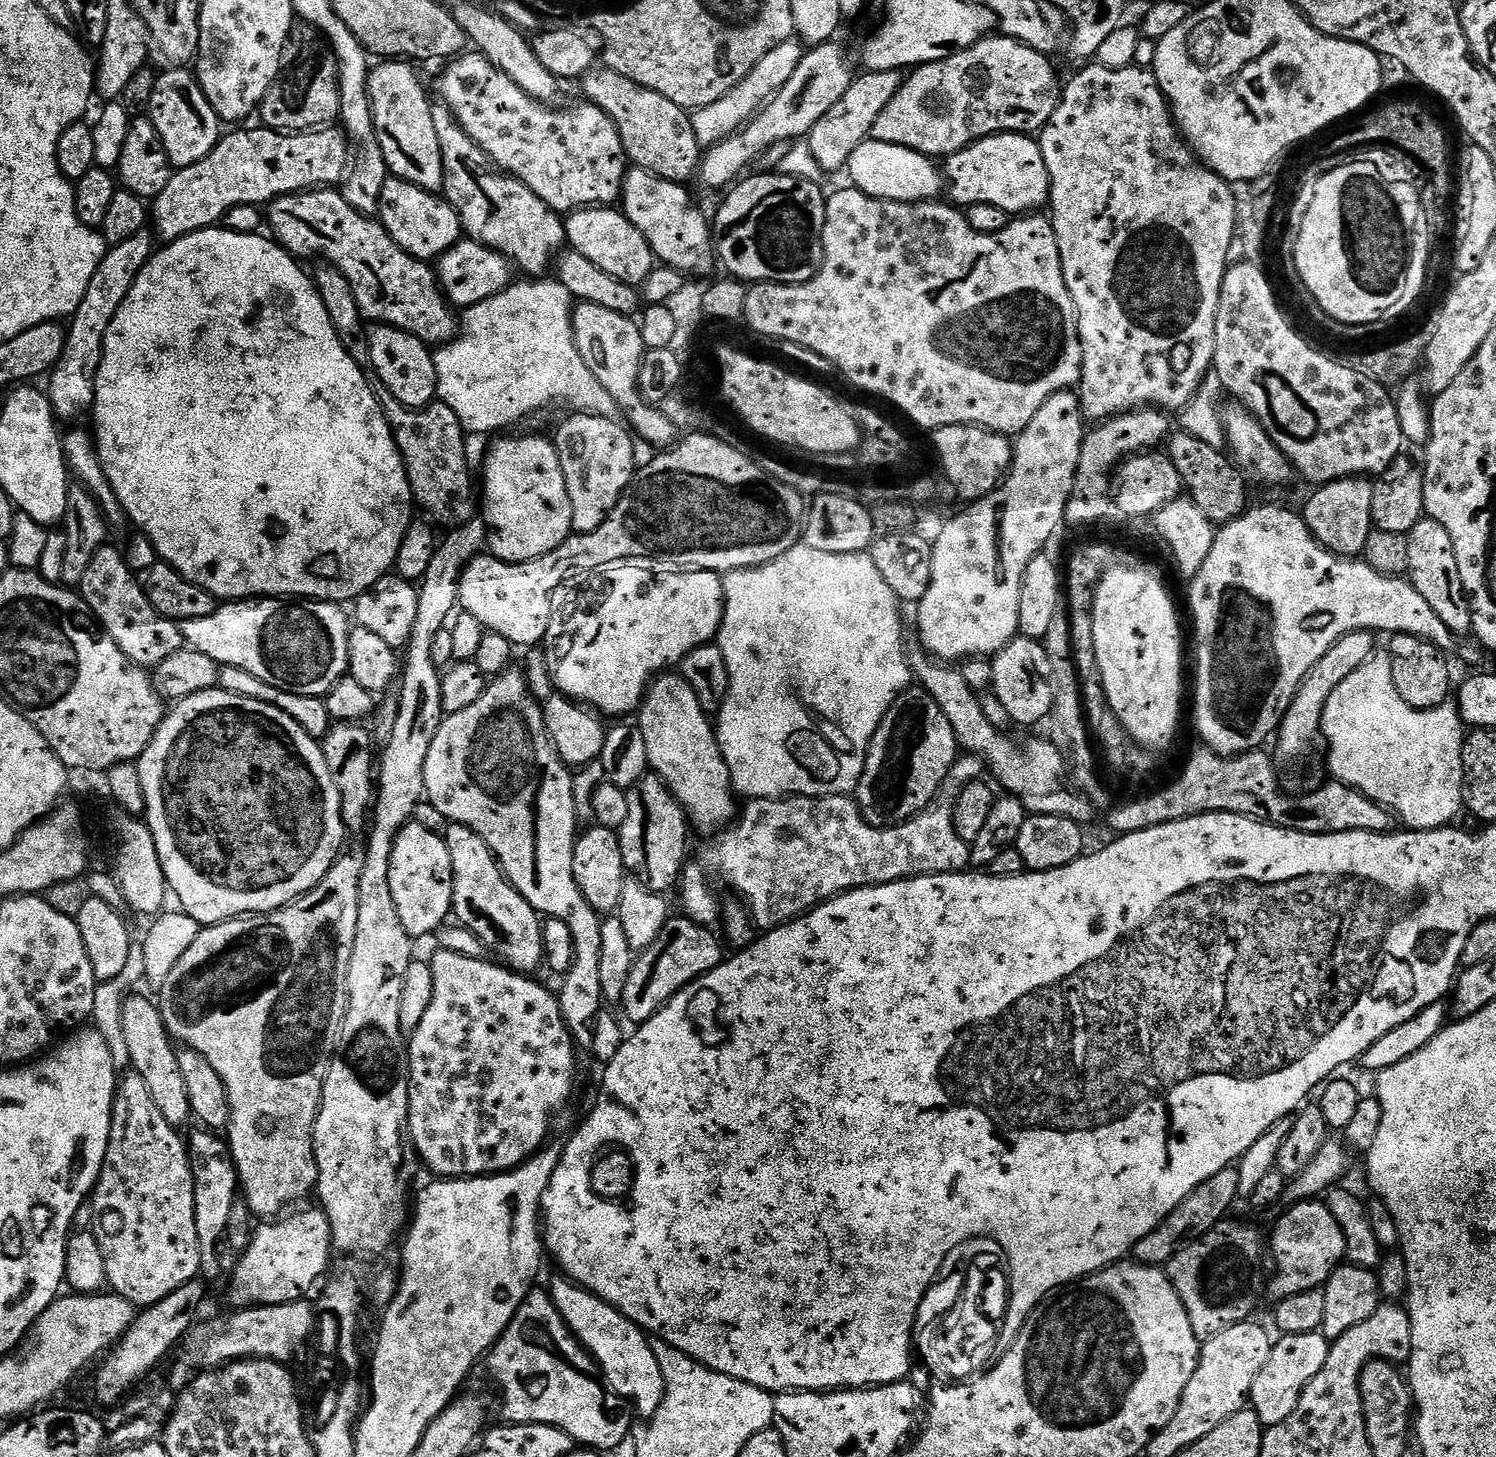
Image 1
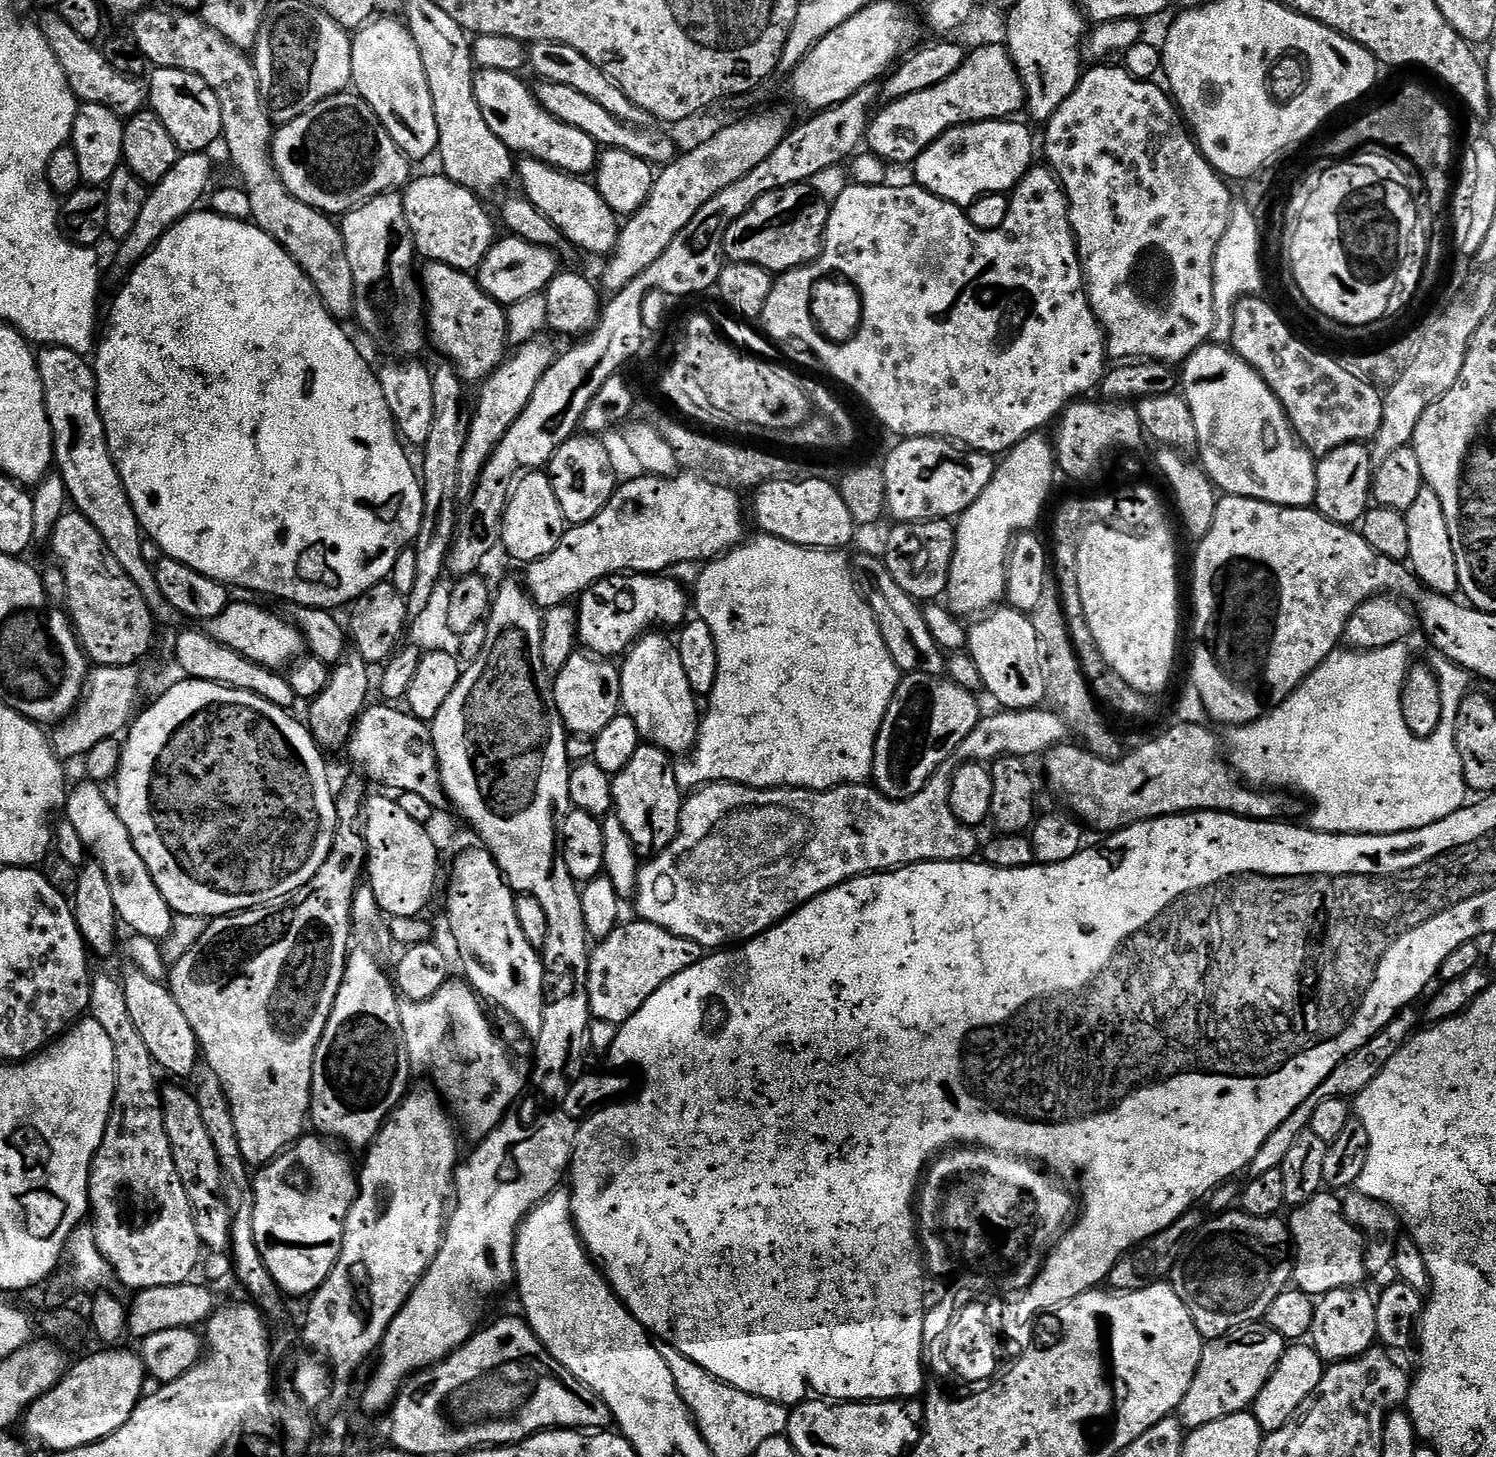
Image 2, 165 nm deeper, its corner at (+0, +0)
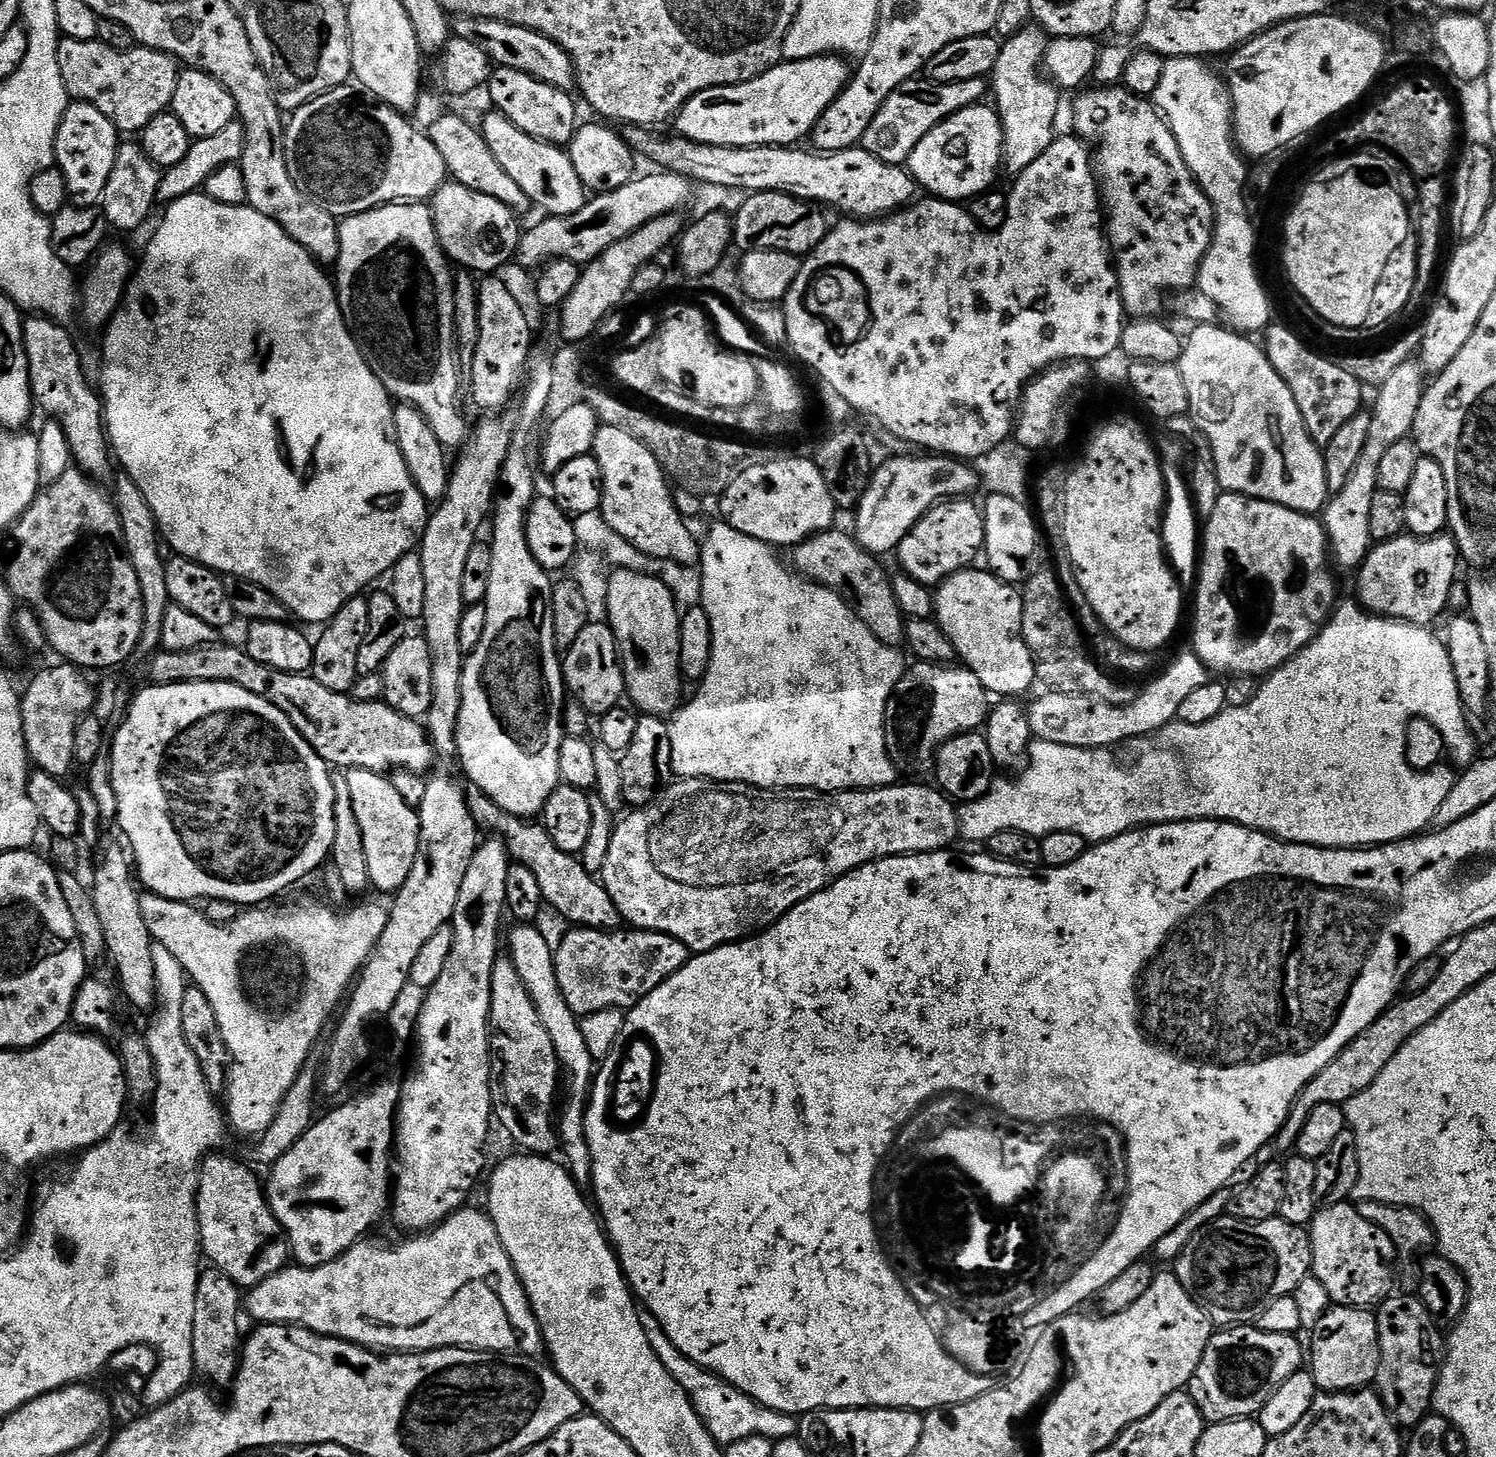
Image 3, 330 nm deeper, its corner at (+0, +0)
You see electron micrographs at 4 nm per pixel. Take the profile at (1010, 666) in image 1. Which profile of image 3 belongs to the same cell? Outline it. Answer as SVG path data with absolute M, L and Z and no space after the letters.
M987 570L955 572L934 592L934 619L954 642L963 667L970 669L989 694L996 698L1020 698L1037 683L1036 660L1022 634L1024 598L1021 589L1007 584Z

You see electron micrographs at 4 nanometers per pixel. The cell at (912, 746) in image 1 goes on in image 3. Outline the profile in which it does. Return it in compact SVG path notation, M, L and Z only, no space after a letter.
M913 663L913 668L909 667L901 676L898 686L893 690L890 702L886 706L886 722L884 723L884 733L886 734L886 750L890 754L890 758L894 762L897 773L904 772L920 772L924 767L931 765L936 758L936 751L950 738L961 736L963 732L975 732L983 729L990 711L990 694L982 686L982 682L978 682L978 678L970 669L963 666L945 666L943 664L921 664Z

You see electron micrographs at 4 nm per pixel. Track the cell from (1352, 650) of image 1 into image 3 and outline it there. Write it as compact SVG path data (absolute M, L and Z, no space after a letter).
M1405 534L1396 536L1393 540L1382 540L1369 551L1358 569L1360 577L1356 580L1355 595L1360 607L1374 616L1432 626L1443 614L1444 607L1452 596L1456 564L1458 565L1456 542L1448 534Z

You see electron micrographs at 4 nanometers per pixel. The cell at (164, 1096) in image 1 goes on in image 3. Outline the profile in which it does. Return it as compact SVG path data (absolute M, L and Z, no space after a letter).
M209 1154L200 1165L200 1182L196 1186L196 1213L200 1227L200 1246L207 1263L225 1272L241 1290L258 1286L270 1274L278 1274L289 1263L290 1249L278 1218L268 1205L265 1185L247 1168L228 1156Z

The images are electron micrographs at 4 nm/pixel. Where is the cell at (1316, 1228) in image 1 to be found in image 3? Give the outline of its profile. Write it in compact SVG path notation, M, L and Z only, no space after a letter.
M1355 1203L1321 1207L1312 1219L1310 1235L1311 1275L1326 1288L1333 1305L1371 1309L1393 1291L1392 1263L1398 1260L1394 1242L1386 1230L1378 1230L1378 1226L1366 1222Z

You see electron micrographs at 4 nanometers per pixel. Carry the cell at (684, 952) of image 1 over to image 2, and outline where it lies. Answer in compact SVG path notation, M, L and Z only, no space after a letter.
M636 918L633 924L617 926L605 940L591 949L588 957L588 997L593 1020L605 1020L617 1026L625 1024L670 978L699 964L706 949L690 938L682 938L662 926Z

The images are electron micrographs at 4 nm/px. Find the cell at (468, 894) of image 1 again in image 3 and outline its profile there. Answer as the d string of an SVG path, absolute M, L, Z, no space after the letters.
M500 958L497 959L494 966L494 974L492 975L492 1018L490 1021L491 1031L494 1033L494 1056L498 1061L498 1076L500 1072L500 1085L497 1083L494 1088L494 1095L492 1098L492 1106L494 1109L495 1119L500 1119L500 1124L506 1131L512 1135L512 1140L516 1144L521 1144L523 1151L528 1154L535 1154L538 1156L548 1156L555 1153L558 1148L558 1132L554 1127L554 1112L552 1116L552 1103L556 1100L556 1092L558 1096L558 1089L562 1084L562 1073L560 1071L560 1063L558 1058L554 1054L554 1044L550 1042L550 1034L546 1034L546 1026L542 1026L542 1021L538 1019L538 1010L534 1010L534 1002L530 998L528 991L526 990L522 978L518 978L518 970L512 965L511 959Z

